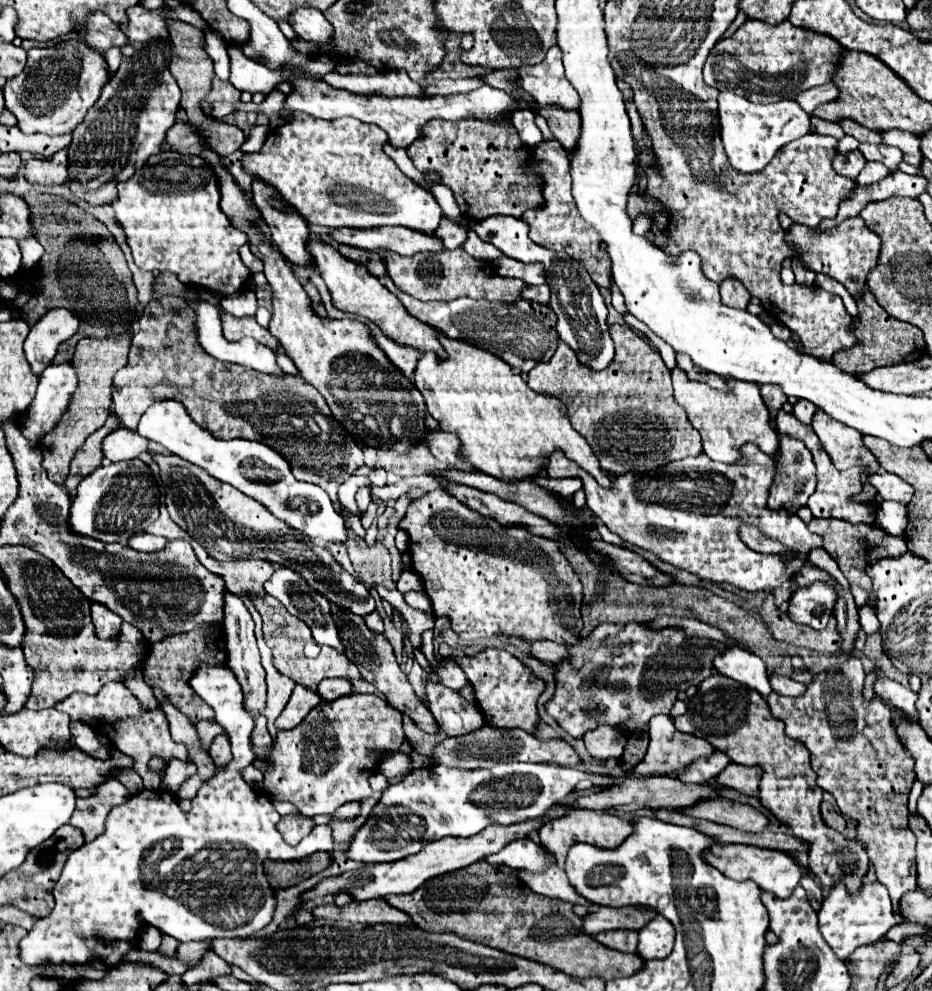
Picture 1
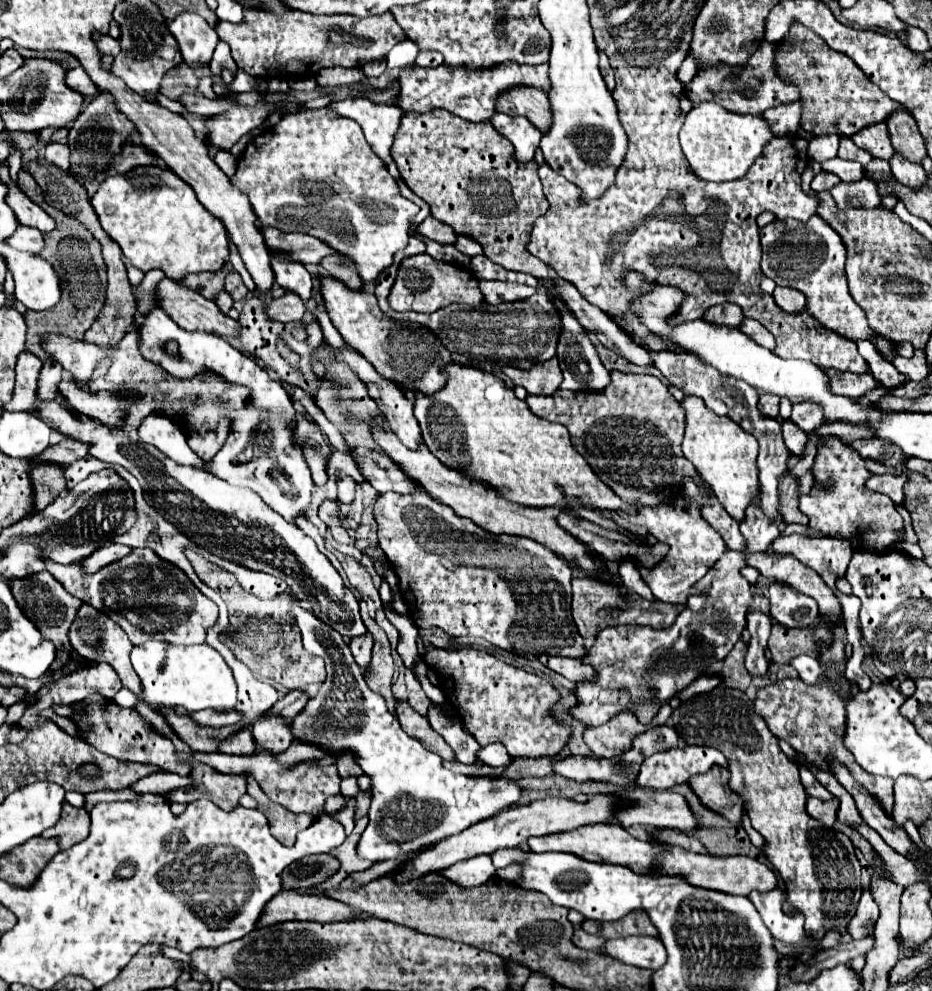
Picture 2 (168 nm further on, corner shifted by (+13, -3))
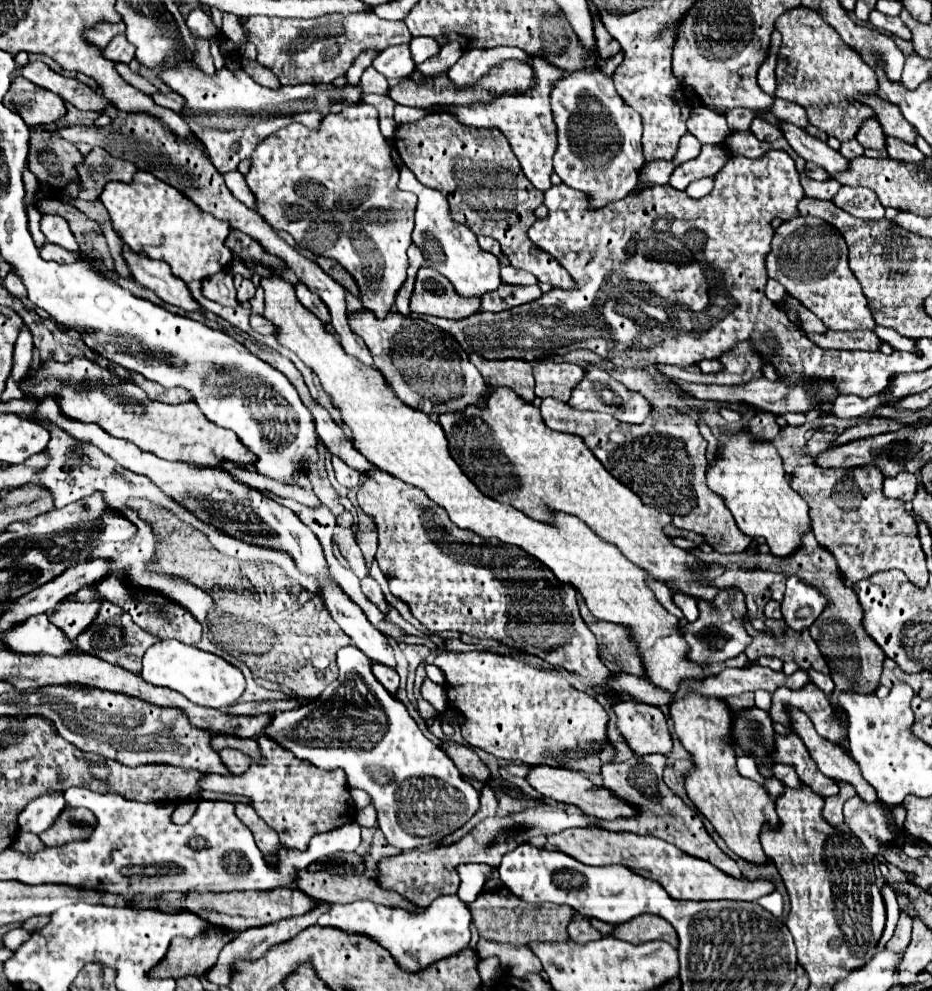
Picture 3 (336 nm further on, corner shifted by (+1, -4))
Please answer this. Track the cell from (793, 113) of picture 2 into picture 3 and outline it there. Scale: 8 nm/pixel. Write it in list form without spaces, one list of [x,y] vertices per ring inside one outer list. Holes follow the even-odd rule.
[[[753,119],[749,131],[751,131],[759,141],[765,141],[765,143],[773,143],[773,141],[781,139],[781,129],[779,129],[779,127],[773,127],[771,123],[765,123],[763,119]]]

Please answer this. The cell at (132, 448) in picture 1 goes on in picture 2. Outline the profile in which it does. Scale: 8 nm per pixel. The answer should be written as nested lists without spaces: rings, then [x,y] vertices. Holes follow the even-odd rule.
[[[61,438],[61,442],[51,444],[49,448],[39,454],[43,462],[57,462],[57,464],[73,464],[85,456],[89,456],[89,444],[87,442],[75,442],[73,438]]]

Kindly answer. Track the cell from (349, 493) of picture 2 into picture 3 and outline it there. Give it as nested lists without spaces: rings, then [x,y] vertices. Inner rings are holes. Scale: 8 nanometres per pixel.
[[[333,455],[333,467],[335,467],[335,477],[341,485],[345,487],[357,487],[361,483],[361,473],[355,471],[353,467],[349,467],[343,459],[339,459],[337,455]]]

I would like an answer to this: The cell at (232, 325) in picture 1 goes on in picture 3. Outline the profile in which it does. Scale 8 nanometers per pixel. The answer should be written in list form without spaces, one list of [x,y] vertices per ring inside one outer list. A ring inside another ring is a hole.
[[[123,245],[123,259],[137,283],[151,289],[161,301],[181,307],[185,311],[199,311],[201,305],[193,301],[189,289],[181,279],[173,277],[167,263],[153,261],[149,257],[137,255],[127,245]]]

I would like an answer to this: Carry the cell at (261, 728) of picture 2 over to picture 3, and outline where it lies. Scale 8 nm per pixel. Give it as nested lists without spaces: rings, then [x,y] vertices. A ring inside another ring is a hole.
[[[263,735],[257,737],[257,743],[263,761],[251,761],[249,769],[239,777],[209,773],[201,779],[201,787],[205,791],[245,797],[255,809],[255,813],[273,831],[277,831],[281,843],[289,849],[305,851],[313,835],[327,833],[355,821],[357,809],[345,783],[343,771],[319,771],[317,767],[299,761],[293,753],[285,751],[283,747],[277,747]]]

